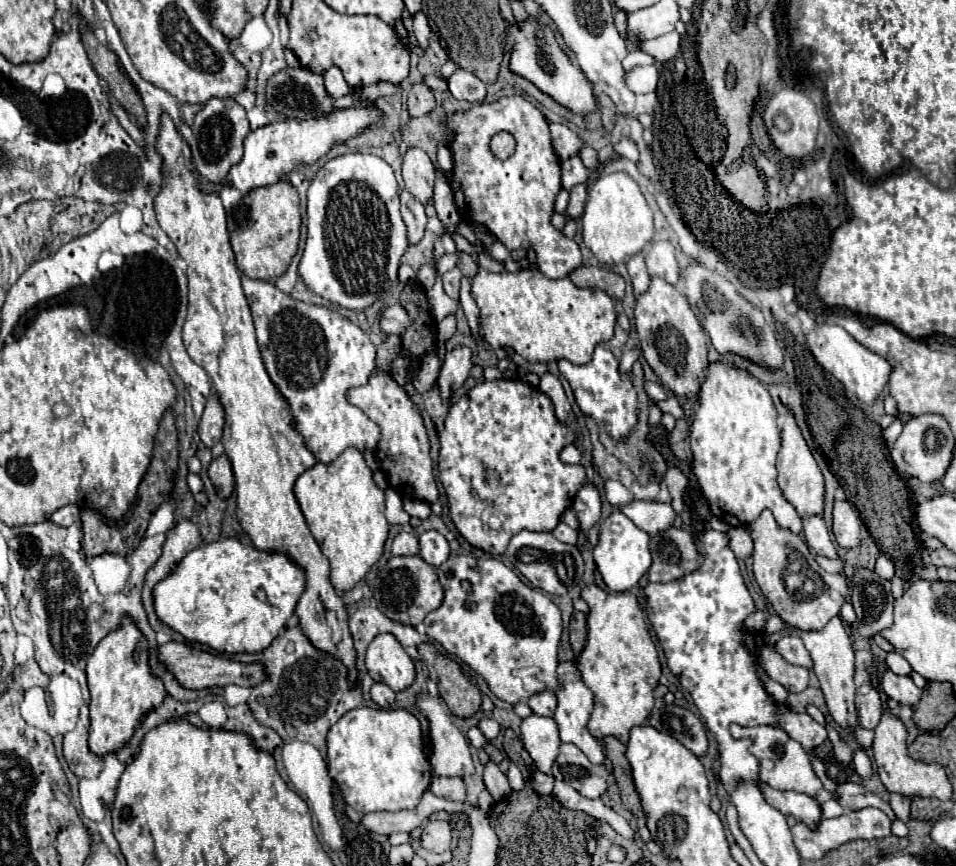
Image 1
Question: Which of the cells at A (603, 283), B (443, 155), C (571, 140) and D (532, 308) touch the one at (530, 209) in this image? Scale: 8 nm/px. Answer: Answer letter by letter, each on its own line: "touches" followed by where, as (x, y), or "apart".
A: touches (575, 268)
B: touches (452, 155)
C: touches (551, 143)
D: touches (547, 276)

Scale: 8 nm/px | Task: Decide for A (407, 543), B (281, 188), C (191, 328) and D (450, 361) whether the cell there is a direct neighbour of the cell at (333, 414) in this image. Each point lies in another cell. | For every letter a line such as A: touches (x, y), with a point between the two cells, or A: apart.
A: apart
B: touches (256, 278)
C: touches (268, 373)
D: apart

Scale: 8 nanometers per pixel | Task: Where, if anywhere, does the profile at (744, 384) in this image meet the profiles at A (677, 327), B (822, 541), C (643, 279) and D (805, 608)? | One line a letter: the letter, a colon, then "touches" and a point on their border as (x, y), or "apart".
A: touches (704, 378)
B: touches (801, 525)
C: apart
D: touches (776, 522)

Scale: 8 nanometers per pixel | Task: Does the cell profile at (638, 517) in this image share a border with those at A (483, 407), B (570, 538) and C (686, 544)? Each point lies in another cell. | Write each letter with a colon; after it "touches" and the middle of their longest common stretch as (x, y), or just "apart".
A: apart
B: apart
C: touches (661, 530)

